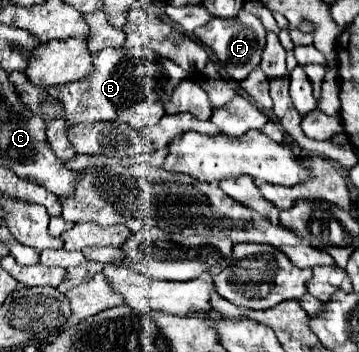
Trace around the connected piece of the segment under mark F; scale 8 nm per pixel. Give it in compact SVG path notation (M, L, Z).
M211 18L205 26L195 30L195 38L201 40L205 46L209 46L217 58L223 64L223 72L233 78L233 80L243 80L247 78L247 74L259 66L261 62L261 54L265 48L265 28L263 24L257 20L257 28L249 28L245 24L241 24L237 18Z

